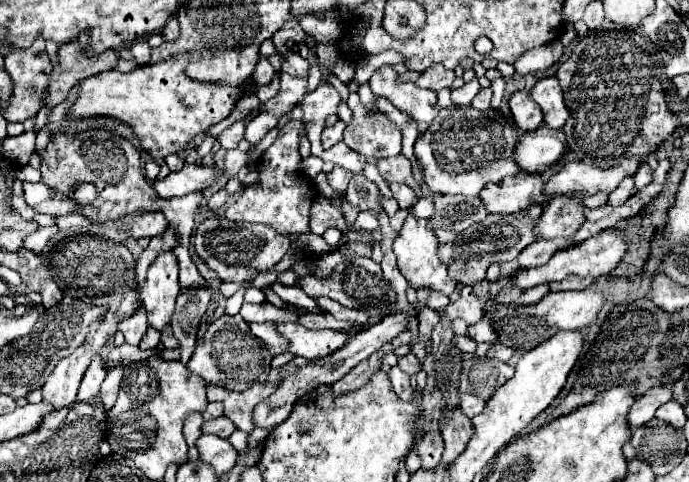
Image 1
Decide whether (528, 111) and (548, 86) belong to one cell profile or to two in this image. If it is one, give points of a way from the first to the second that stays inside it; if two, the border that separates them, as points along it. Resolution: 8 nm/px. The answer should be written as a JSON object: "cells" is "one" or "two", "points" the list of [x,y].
{"cells":"two","points":[[529,92],[531,99],[541,108],[543,124]]}

